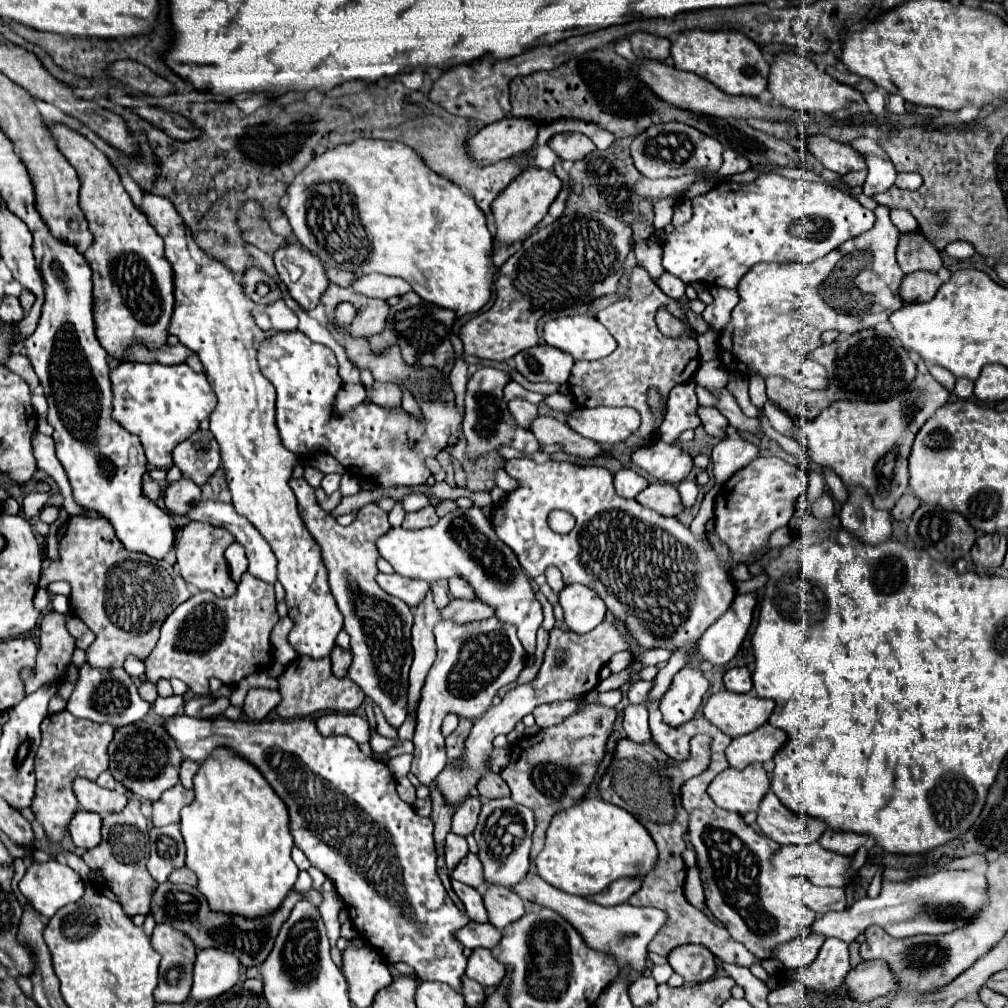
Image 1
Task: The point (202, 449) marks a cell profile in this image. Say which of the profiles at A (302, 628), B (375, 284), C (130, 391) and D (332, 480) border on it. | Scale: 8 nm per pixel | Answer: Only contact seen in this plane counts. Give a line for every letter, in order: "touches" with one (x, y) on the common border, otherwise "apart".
A: touches (218, 446)
B: apart
C: touches (180, 443)
D: apart

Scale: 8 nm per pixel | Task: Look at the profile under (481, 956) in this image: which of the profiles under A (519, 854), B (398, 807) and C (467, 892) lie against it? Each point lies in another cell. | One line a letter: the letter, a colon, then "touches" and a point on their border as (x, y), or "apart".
A: apart
B: touches (466, 966)
C: apart

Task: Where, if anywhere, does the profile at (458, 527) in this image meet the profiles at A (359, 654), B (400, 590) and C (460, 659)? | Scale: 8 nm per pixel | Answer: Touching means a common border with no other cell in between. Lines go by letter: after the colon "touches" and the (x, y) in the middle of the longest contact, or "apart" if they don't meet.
A: touches (377, 538)
B: touches (413, 578)
C: touches (516, 632)

